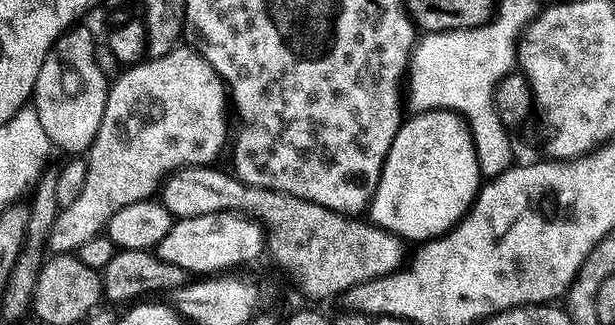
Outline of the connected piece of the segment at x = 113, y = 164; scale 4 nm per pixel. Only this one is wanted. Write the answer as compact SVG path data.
M179 44L175 46L172 52L168 52L159 58L146 58L135 65L125 67L125 69L109 83L106 92L106 103L104 104L104 120L100 120L100 128L96 132L94 143L92 143L88 153L85 155L88 177L84 179L84 188L81 190L80 196L76 196L76 200L72 200L72 204L68 204L59 209L56 220L50 229L48 240L46 241L51 255L74 254L80 248L80 244L92 240L92 236L103 233L106 229L106 221L112 216L116 216L116 212L120 212L120 208L128 208L128 204L136 204L137 202L145 202L153 199L156 191L159 189L160 183L170 171L181 170L184 166L208 166L219 161L217 159L218 153L221 152L225 142L226 145L228 142L228 134L226 138L228 91L225 83L222 81L222 77L212 68L212 64L208 64L208 60L203 58L197 49L191 48L189 45L186 45L186 47L185 45L186 44Z

